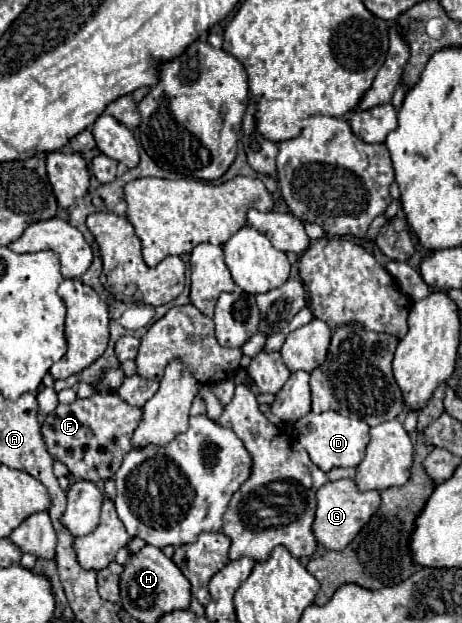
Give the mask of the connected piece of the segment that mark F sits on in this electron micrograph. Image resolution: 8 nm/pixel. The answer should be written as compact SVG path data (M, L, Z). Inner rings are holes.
M94 394L90 398L78 398L72 404L58 404L58 408L46 416L40 432L54 460L68 466L70 474L78 480L90 480L102 484L114 478L122 464L122 456L132 450L130 438L142 418L142 410L128 406L116 394Z

